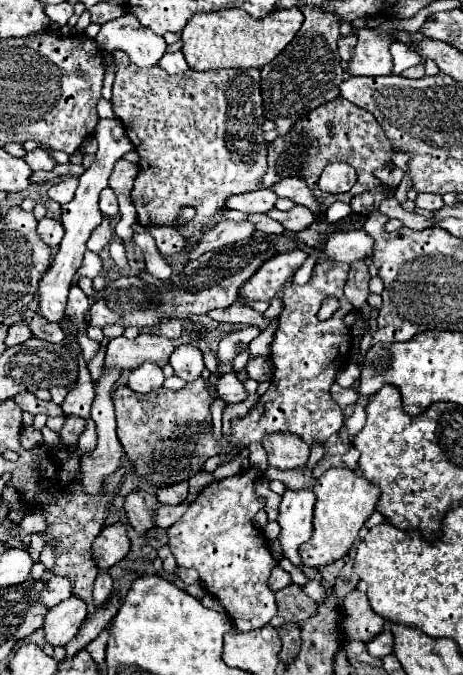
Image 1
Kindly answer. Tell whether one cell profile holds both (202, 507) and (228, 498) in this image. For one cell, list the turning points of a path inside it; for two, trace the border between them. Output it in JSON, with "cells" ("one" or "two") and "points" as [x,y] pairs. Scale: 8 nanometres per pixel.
{"cells":"one","points":[[212,514]]}

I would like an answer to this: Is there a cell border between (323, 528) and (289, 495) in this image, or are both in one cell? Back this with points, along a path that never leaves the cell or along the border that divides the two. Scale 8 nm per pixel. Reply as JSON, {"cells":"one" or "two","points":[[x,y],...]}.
{"cells":"two","points":[[304,569],[298,549],[300,545],[310,540],[313,531],[312,521],[315,495],[311,487]]}

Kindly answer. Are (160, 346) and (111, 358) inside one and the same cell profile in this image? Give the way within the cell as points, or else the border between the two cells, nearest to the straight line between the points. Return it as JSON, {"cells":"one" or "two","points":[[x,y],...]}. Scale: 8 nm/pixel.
{"cells":"one","points":[[136,352]]}

